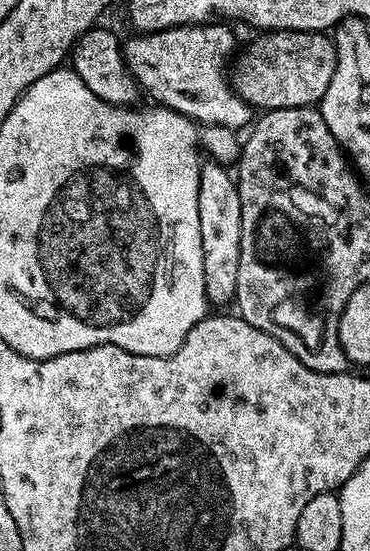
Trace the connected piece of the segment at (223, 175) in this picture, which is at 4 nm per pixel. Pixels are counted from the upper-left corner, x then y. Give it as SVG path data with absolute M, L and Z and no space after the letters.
M206 160L201 163L202 179L198 193L200 208L200 248L204 252L204 286L207 303L234 302L236 271L240 269L240 192L233 173L221 162Z

